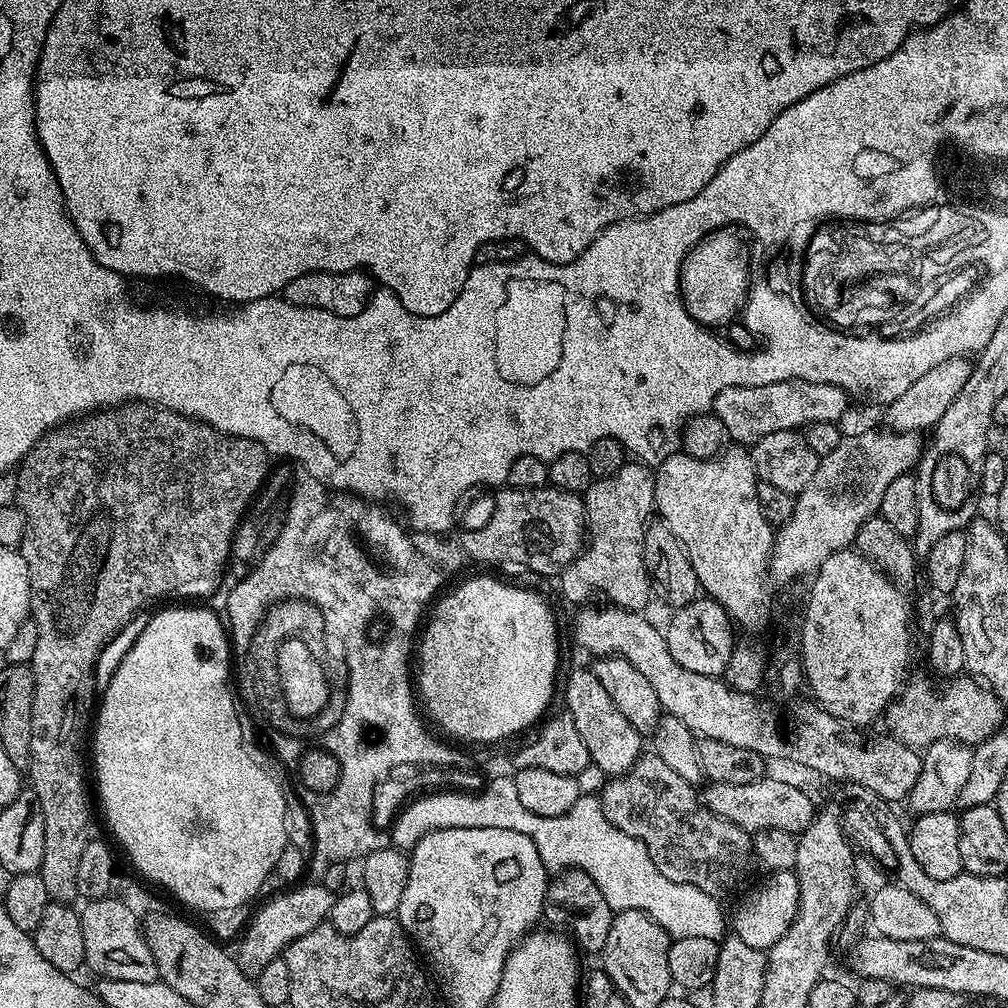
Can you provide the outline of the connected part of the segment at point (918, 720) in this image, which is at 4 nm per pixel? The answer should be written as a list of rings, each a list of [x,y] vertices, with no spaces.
[[[960,674],[949,679],[944,692],[935,688],[924,676],[910,680],[888,705],[886,717],[892,727],[889,728],[891,735],[911,748],[923,750],[939,740],[958,740],[961,744],[975,746],[999,732],[1005,723],[1006,706],[997,698],[995,691],[967,675]]]

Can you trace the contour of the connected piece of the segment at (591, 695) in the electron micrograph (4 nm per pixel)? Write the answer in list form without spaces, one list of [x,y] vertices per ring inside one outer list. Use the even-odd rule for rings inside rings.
[[[591,667],[576,668],[568,676],[568,681],[564,684],[564,704],[563,707],[574,718],[574,727],[582,737],[582,742],[586,742],[588,759],[596,764],[608,778],[625,776],[636,764],[646,744],[642,741],[642,734],[626,722],[626,718],[614,706],[614,701],[610,699],[610,694],[606,694],[602,682],[592,673]]]

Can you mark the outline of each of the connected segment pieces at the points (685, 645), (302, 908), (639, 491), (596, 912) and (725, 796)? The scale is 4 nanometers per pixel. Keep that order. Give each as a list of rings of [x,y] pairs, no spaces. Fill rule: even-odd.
[[[697,598],[686,606],[675,609],[671,615],[668,628],[663,629],[663,634],[666,646],[670,646],[670,654],[675,660],[696,674],[723,677],[732,657],[732,649],[738,643],[738,637],[732,633],[734,621],[724,607],[714,599]]]
[[[301,883],[291,890],[284,890],[273,895],[261,906],[260,913],[257,911],[248,921],[238,940],[240,953],[236,952],[234,956],[237,963],[240,964],[241,970],[248,977],[255,978],[266,966],[266,962],[281,955],[288,945],[294,943],[298,938],[302,938],[302,934],[310,934],[310,930],[314,930],[319,924],[328,920],[336,896],[324,883],[310,883],[314,884]]]
[[[626,462],[618,474],[593,479],[588,491],[583,493],[586,517],[586,547],[558,576],[558,592],[575,606],[589,603],[591,596],[605,596],[609,605],[640,612],[652,596],[652,584],[644,561],[644,528],[654,512],[656,503],[656,478],[653,469],[643,462]]]
[[[570,868],[549,879],[544,899],[543,919],[549,920],[556,927],[553,929],[567,934],[581,953],[582,951],[603,953],[613,915],[612,907],[608,905],[606,898],[602,898],[602,890],[598,890],[590,874],[577,868]]]
[[[765,778],[742,786],[709,783],[707,787],[702,792],[703,805],[751,834],[761,830],[786,830],[799,834],[818,812],[817,806],[812,805],[811,798],[798,785],[787,784],[784,780]]]

